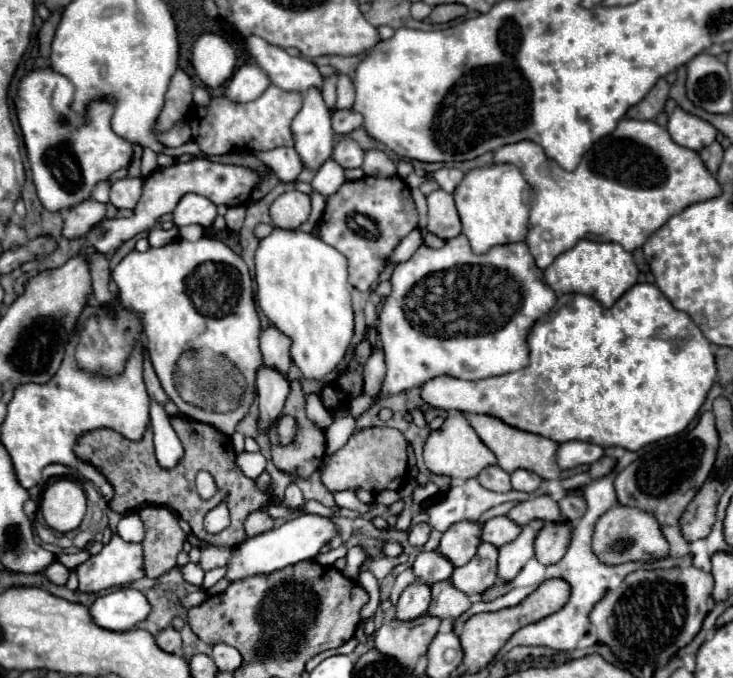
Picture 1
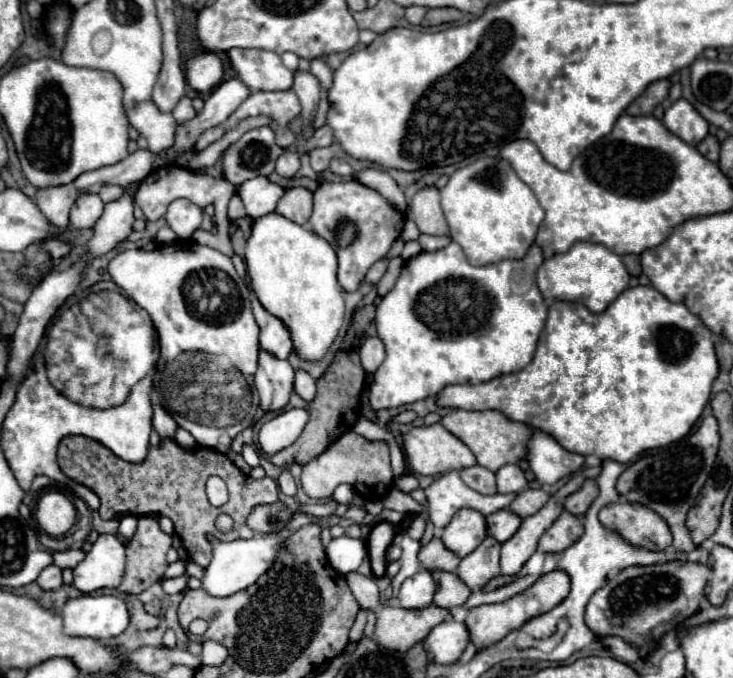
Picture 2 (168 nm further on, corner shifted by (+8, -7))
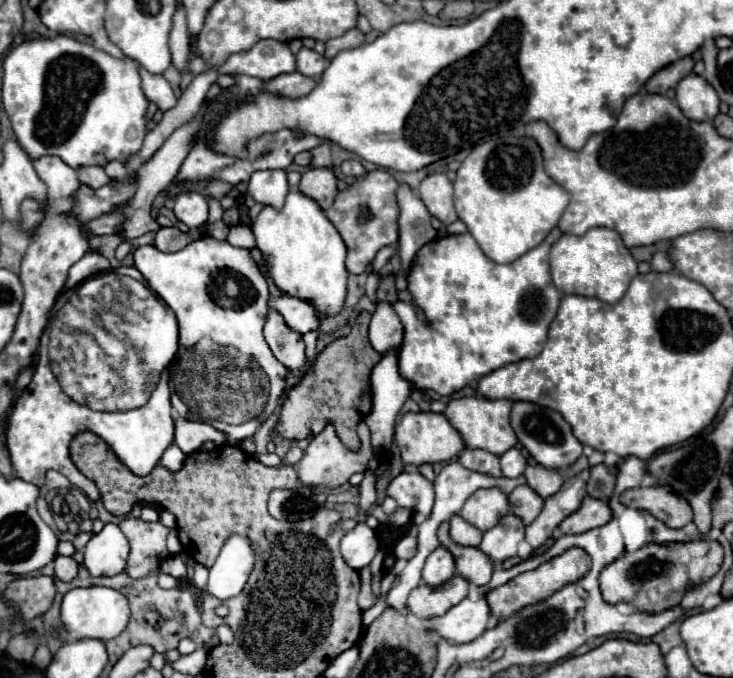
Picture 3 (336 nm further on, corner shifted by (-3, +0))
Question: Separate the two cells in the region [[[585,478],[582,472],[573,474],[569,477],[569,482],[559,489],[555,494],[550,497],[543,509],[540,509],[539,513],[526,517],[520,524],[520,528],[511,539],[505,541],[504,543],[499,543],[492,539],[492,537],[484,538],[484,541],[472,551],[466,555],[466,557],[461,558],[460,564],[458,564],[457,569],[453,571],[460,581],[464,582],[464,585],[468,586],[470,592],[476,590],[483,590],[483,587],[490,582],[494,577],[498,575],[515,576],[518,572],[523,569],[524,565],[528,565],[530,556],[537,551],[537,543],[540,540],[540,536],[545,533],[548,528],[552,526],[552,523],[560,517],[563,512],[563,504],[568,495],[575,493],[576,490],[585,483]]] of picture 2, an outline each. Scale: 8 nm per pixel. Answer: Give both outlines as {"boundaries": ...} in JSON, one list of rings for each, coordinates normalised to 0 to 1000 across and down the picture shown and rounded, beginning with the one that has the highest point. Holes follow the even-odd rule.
{"boundaries":[[[[794,696],[782,699],[776,704],[776,711],[750,733],[735,757],[718,763],[698,794],[683,801],[681,830],[685,848],[703,850],[715,833],[720,833],[723,820],[733,813],[737,791],[767,758],[772,733],[784,727],[798,708]]],[[[663,792],[644,816],[629,823],[628,832],[618,844],[638,864],[641,873],[659,870],[670,854],[683,847],[682,811],[681,798]]]]}

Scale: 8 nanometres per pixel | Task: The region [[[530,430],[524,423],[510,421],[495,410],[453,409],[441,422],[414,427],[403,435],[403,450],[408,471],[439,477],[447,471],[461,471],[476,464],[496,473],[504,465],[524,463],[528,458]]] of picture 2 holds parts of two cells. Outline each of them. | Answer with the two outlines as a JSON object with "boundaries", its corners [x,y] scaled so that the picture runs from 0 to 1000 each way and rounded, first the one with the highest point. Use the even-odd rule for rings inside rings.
{"boundaries":[[[[618,603],[602,614],[603,627],[613,639],[625,645],[649,673],[651,684],[677,698],[688,686],[715,683],[720,676],[723,634],[715,624],[696,621],[675,605],[638,606]]],[[[603,622],[592,627],[565,630],[550,642],[550,664],[557,695],[577,702],[599,704],[610,695],[629,695],[651,684],[649,673],[625,645],[611,637]]]]}

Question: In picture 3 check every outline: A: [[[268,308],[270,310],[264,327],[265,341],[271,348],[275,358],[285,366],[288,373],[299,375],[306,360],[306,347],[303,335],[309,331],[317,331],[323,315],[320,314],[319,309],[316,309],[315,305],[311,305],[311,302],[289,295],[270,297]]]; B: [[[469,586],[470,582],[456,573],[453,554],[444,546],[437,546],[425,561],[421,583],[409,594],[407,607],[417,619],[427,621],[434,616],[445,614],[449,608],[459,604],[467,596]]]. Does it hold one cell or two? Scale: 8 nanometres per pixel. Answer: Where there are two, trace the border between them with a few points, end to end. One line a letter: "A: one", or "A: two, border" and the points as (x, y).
A: two, border (270, 309), (272, 308), (290, 327), (302, 335)
B: two, border (455, 572), (441, 585), (421, 583)

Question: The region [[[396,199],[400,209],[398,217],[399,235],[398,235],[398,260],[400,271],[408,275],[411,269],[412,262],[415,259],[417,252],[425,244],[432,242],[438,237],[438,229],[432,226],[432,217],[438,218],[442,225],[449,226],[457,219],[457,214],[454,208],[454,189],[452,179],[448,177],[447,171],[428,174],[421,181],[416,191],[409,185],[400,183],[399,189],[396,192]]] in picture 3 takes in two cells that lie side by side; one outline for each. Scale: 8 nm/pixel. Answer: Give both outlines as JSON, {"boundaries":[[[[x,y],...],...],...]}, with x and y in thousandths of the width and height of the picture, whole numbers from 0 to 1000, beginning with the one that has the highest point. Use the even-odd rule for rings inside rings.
{"boundaries":[[[[610,252],[584,257],[568,279],[570,292],[580,301],[589,320],[613,333],[623,323],[619,307],[619,279]]],[[[546,270],[540,294],[546,308],[542,361],[544,398],[557,406],[569,372],[598,350],[598,338],[589,333],[585,310],[558,273]]]]}

